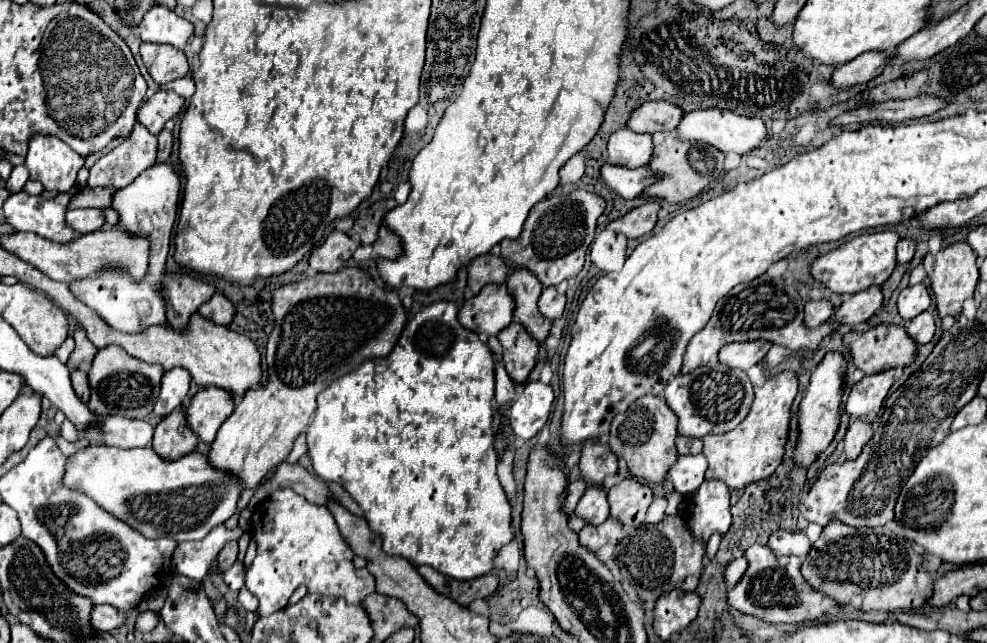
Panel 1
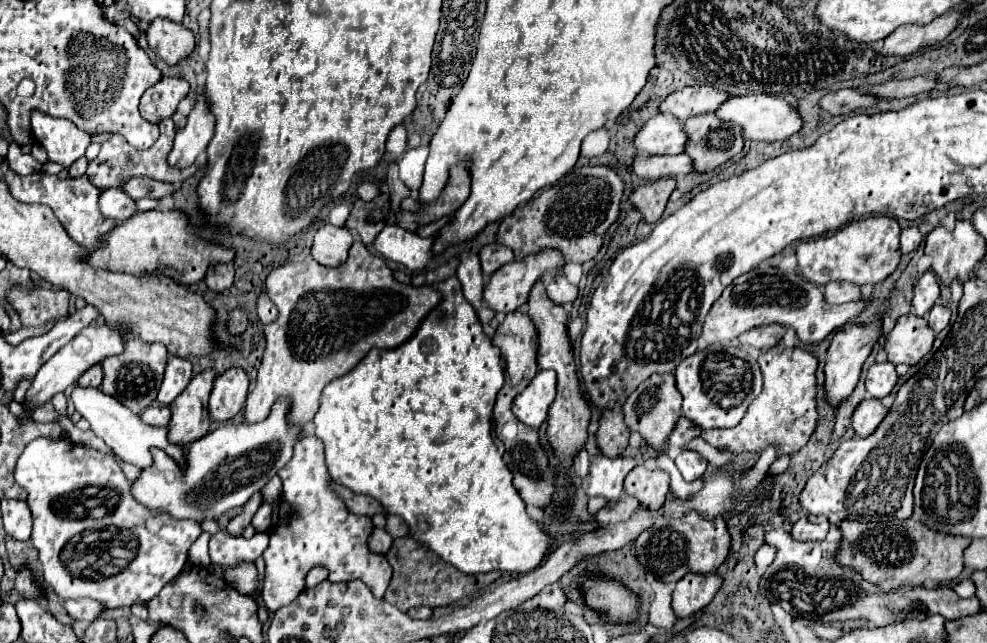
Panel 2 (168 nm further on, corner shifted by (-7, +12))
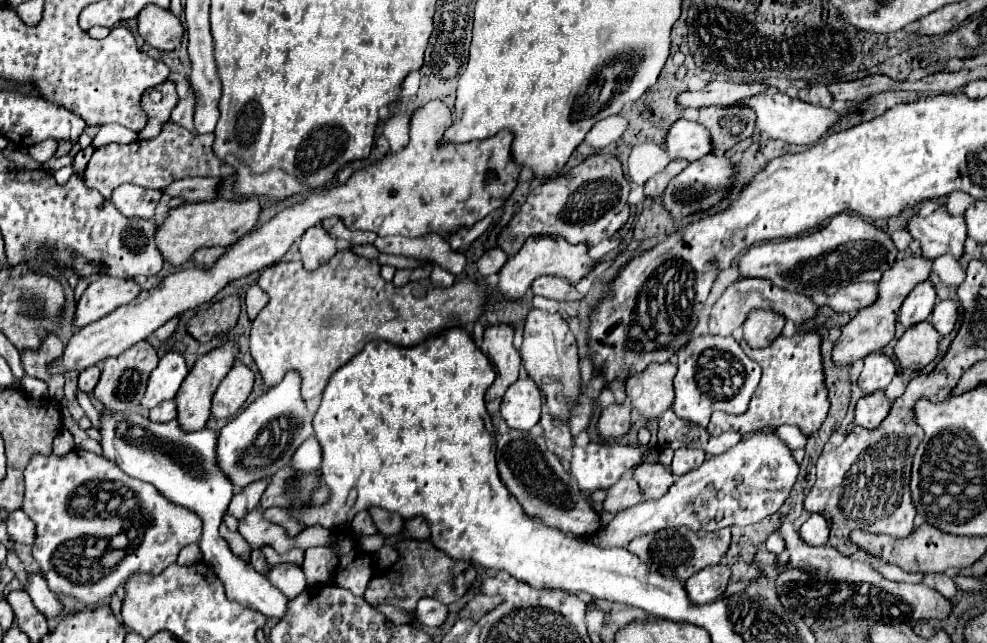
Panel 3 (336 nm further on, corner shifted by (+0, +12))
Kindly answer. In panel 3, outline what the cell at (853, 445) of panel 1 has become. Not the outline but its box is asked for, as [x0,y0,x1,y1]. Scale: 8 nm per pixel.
[854,390,892,430]

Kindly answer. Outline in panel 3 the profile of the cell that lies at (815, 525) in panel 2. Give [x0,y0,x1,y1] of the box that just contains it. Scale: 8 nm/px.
[800,514,830,546]

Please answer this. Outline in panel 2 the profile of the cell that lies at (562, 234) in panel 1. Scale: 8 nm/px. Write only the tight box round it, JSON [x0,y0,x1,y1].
[497,166,623,264]

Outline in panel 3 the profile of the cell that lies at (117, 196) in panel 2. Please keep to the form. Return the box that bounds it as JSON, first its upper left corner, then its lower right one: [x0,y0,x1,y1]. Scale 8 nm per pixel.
[112,184,162,218]

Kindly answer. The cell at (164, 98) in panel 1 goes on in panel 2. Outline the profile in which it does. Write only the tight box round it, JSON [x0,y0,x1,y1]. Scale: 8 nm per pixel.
[139,78,189,124]

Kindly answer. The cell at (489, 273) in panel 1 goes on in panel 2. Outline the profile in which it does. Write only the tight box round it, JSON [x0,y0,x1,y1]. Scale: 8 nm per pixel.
[479,242,513,278]

